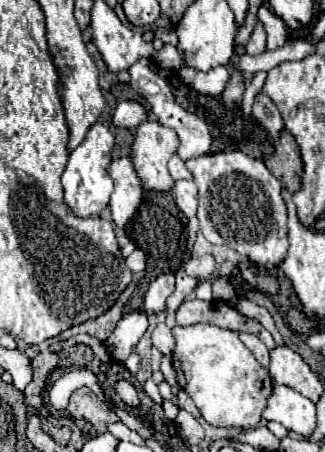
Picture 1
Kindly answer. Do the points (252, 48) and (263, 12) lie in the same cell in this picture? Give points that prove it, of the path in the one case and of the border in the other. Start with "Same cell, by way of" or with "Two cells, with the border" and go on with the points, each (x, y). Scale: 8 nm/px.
Two cells, with the border (257, 21), (262, 22), (267, 34), (266, 51)

